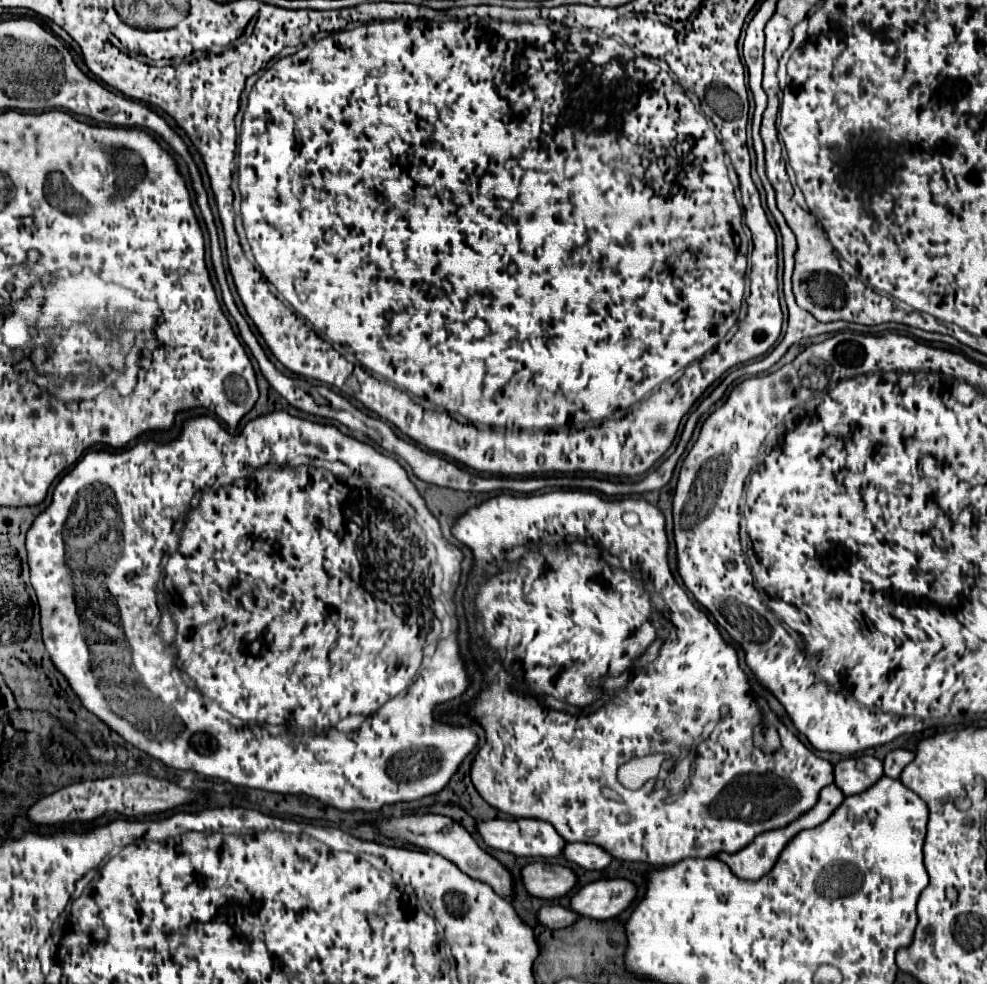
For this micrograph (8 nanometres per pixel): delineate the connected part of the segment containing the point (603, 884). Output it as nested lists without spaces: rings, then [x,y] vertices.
[[[616,878],[616,880],[596,880],[582,886],[572,898],[572,912],[578,916],[608,920],[624,912],[636,896],[636,888],[632,882]]]

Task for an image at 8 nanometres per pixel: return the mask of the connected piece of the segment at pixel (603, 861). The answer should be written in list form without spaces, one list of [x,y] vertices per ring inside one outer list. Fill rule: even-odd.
[[[584,842],[566,844],[562,858],[578,864],[584,870],[604,870],[612,862],[612,856],[606,850],[602,850],[596,844],[584,844]]]

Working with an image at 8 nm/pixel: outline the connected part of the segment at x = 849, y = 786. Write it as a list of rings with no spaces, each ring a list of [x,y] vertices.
[[[850,756],[834,766],[834,784],[844,796],[864,792],[882,778],[882,762],[874,756]]]

